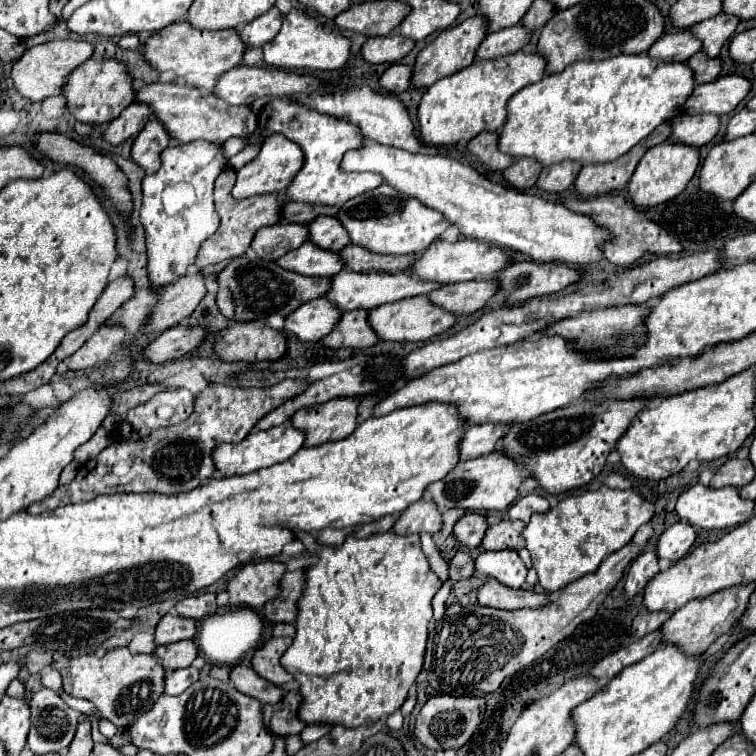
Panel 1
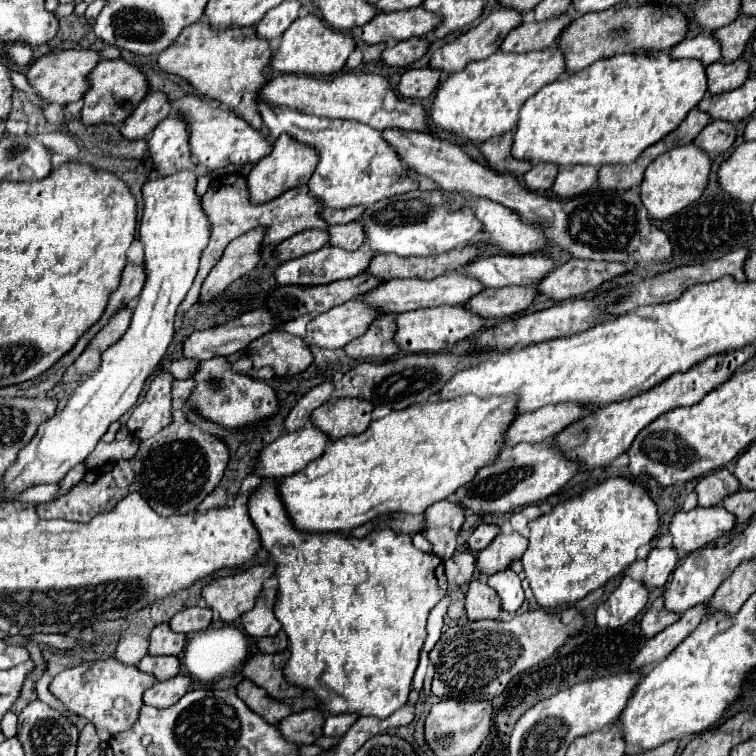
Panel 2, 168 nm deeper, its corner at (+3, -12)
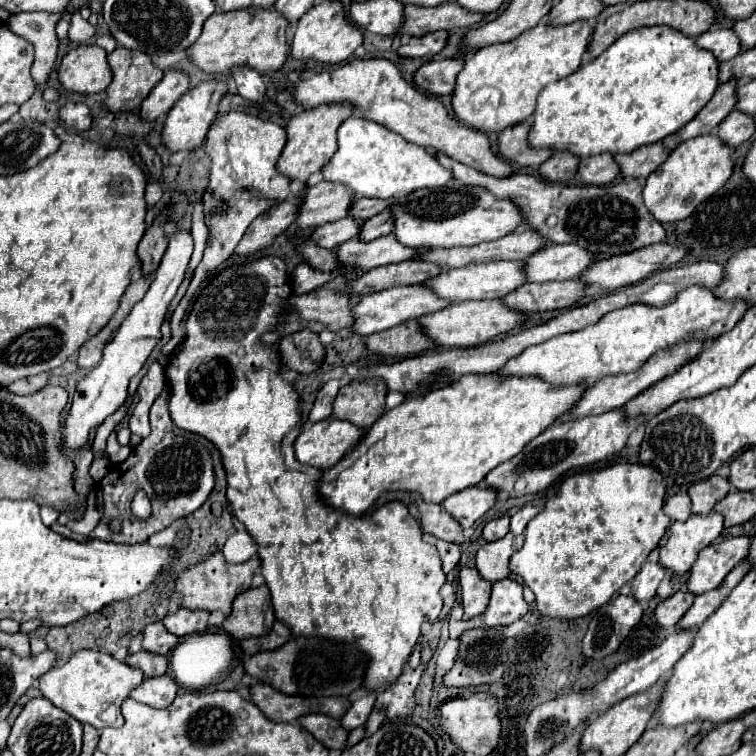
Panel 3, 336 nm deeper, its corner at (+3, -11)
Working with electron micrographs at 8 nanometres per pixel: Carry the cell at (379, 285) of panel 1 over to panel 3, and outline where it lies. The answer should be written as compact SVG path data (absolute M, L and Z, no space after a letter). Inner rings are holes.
M491 261L491 263L477 263L465 265L461 269L447 269L445 275L437 275L437 279L425 281L437 295L451 299L451 301L467 301L467 299L501 299L511 291L519 289L525 279L525 261Z

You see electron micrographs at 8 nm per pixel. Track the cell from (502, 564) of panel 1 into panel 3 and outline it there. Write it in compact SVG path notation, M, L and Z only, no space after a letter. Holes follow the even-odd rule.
M503 579L499 583L493 583L491 601L483 613L483 619L487 627L499 627L525 617L527 611L529 605L523 599L521 585L513 579Z

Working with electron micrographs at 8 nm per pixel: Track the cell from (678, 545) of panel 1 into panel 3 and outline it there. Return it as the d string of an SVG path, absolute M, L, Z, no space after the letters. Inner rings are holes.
M647 561L643 565L643 569L635 575L635 579L631 581L631 595L637 599L637 601L643 601L643 599L651 599L655 595L655 589L657 585L661 583L661 579L665 577L665 569L659 565L659 563L651 563Z

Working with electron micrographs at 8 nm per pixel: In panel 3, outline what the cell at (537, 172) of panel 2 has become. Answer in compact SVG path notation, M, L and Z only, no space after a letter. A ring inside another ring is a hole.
M559 151L541 165L541 175L553 183L569 183L575 179L577 167L577 155L569 155L569 151Z

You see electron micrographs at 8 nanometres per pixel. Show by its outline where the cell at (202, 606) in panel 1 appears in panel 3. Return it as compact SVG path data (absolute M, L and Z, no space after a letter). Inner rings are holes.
M177 609L175 613L169 613L163 619L163 625L167 627L169 633L177 635L177 637L185 637L191 633L201 633L207 629L207 611L191 611L191 609Z

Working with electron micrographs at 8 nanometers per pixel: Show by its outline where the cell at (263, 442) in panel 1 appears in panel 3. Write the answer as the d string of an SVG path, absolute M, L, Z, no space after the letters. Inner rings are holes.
M329 417L325 421L315 423L295 441L297 461L321 469L329 469L337 465L355 445L363 439L367 429L355 427L349 421Z

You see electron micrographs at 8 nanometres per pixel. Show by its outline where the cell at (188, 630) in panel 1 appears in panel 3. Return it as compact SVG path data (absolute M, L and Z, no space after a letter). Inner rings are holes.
M161 621L149 623L143 629L143 649L145 651L167 657L177 643L179 643L179 639L173 637L169 631L165 631L165 625Z

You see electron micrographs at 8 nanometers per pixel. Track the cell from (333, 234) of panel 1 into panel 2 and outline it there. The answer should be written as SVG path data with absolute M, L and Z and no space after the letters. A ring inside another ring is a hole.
M349 222L349 224L339 224L339 226L329 226L329 246L343 248L347 252L355 252L363 244L361 236L361 224Z

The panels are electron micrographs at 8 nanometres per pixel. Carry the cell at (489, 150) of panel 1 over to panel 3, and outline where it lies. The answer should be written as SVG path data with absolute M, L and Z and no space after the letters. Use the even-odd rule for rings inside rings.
M531 119L517 123L515 127L507 127L499 133L499 153L509 163L517 163L521 167L541 165L545 163L553 151L549 149L535 149L527 143L527 135L531 129Z

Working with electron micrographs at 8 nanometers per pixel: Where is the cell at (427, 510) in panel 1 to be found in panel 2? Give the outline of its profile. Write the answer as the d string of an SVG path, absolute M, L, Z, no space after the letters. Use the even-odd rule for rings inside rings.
M447 500L431 504L425 510L425 528L421 534L431 542L433 554L441 560L447 560L453 556L455 550L455 538L465 520L465 512L457 504L451 504Z

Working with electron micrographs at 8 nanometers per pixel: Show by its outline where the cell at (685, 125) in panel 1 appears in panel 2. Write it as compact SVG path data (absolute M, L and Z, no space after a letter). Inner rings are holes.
M711 120L703 132L695 138L695 146L705 150L707 154L715 156L725 152L735 142L735 126L725 120Z

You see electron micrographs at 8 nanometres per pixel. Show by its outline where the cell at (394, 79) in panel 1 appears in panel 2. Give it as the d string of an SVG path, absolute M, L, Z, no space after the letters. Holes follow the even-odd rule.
M423 68L423 70L407 70L401 74L397 92L401 98L407 100L423 100L427 98L435 86L441 82L441 72L439 70L431 70L431 68Z

